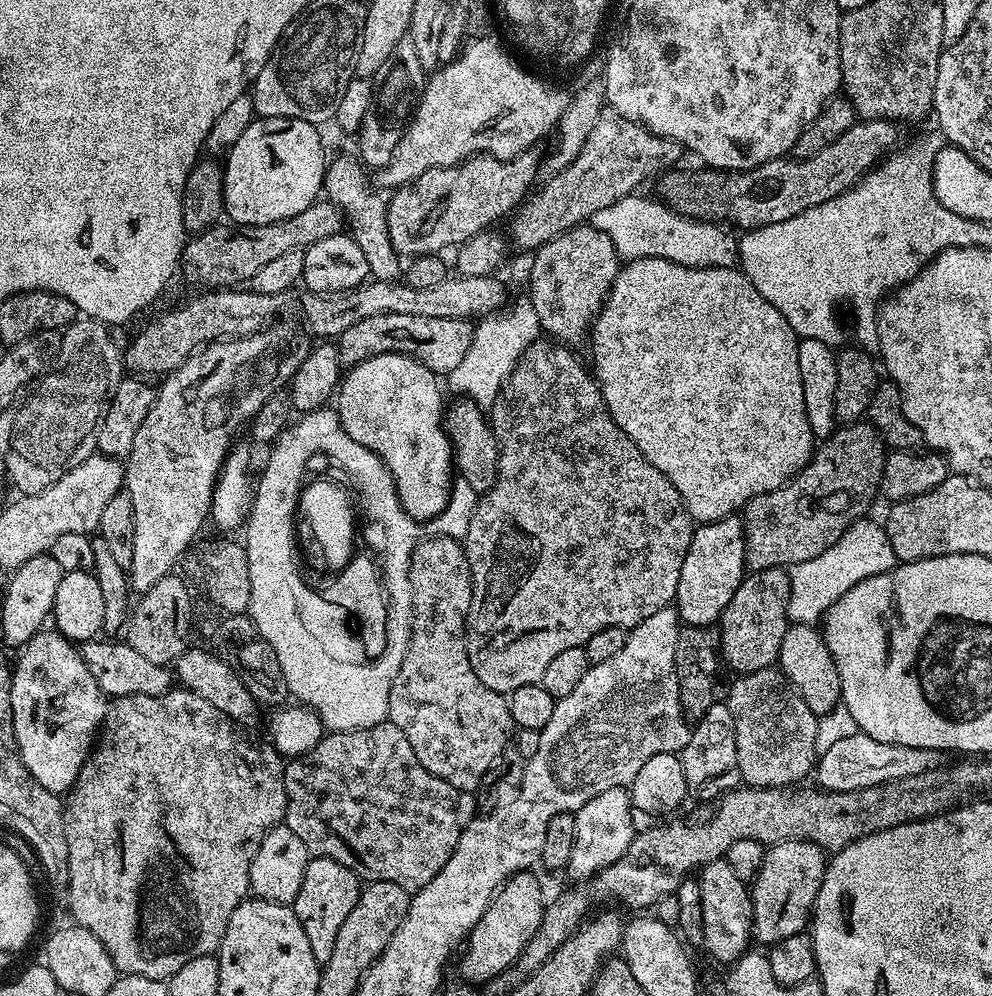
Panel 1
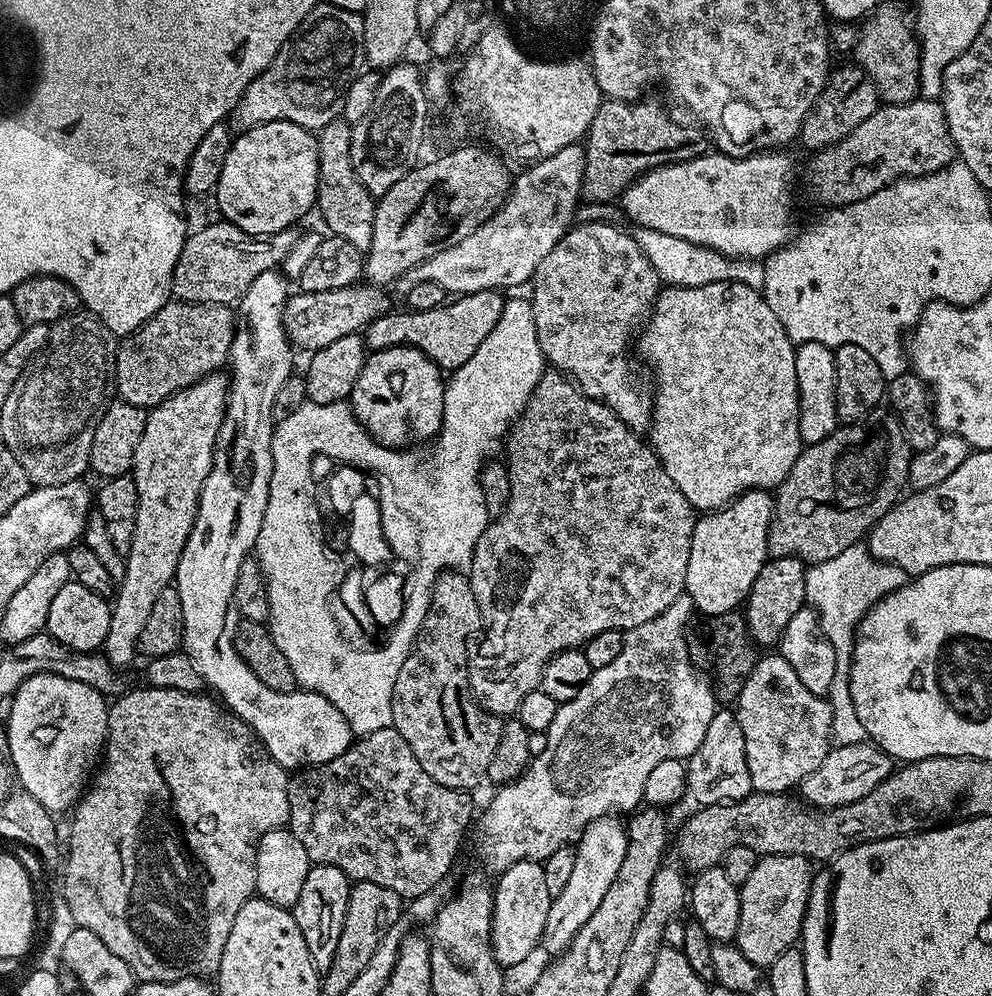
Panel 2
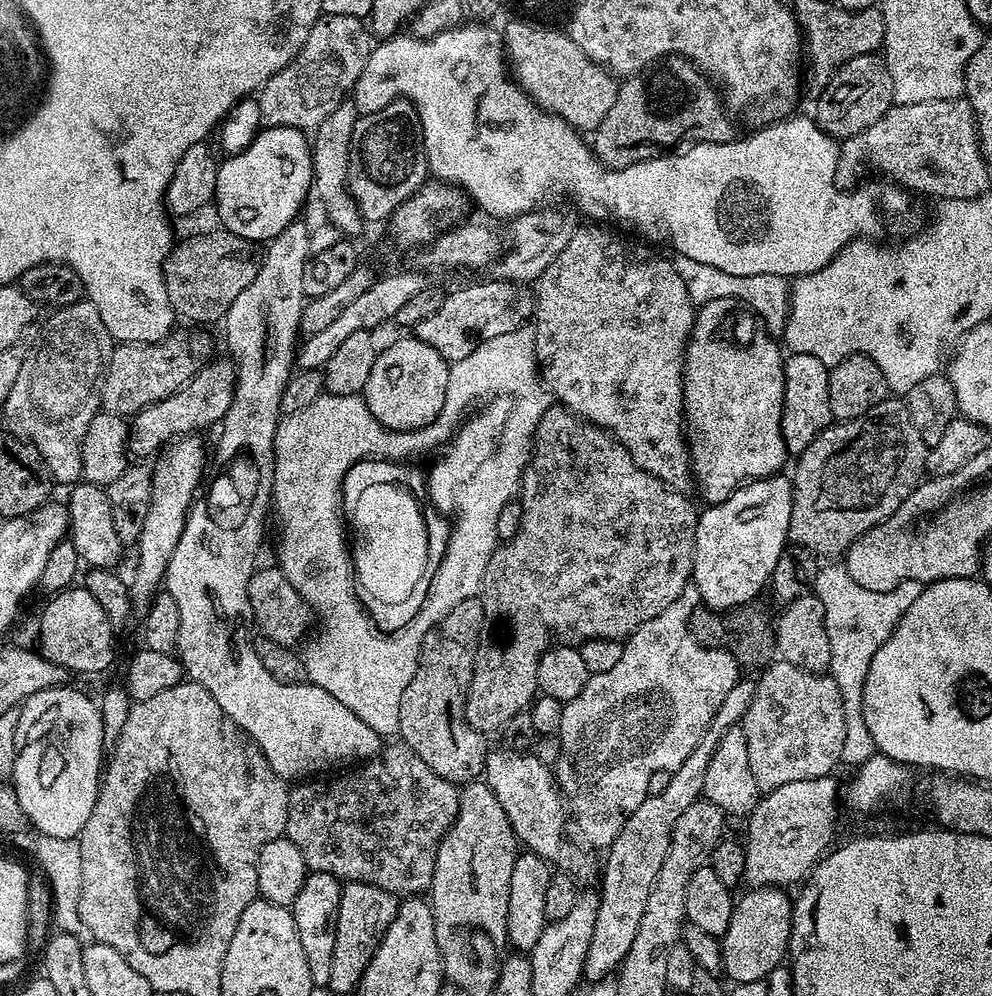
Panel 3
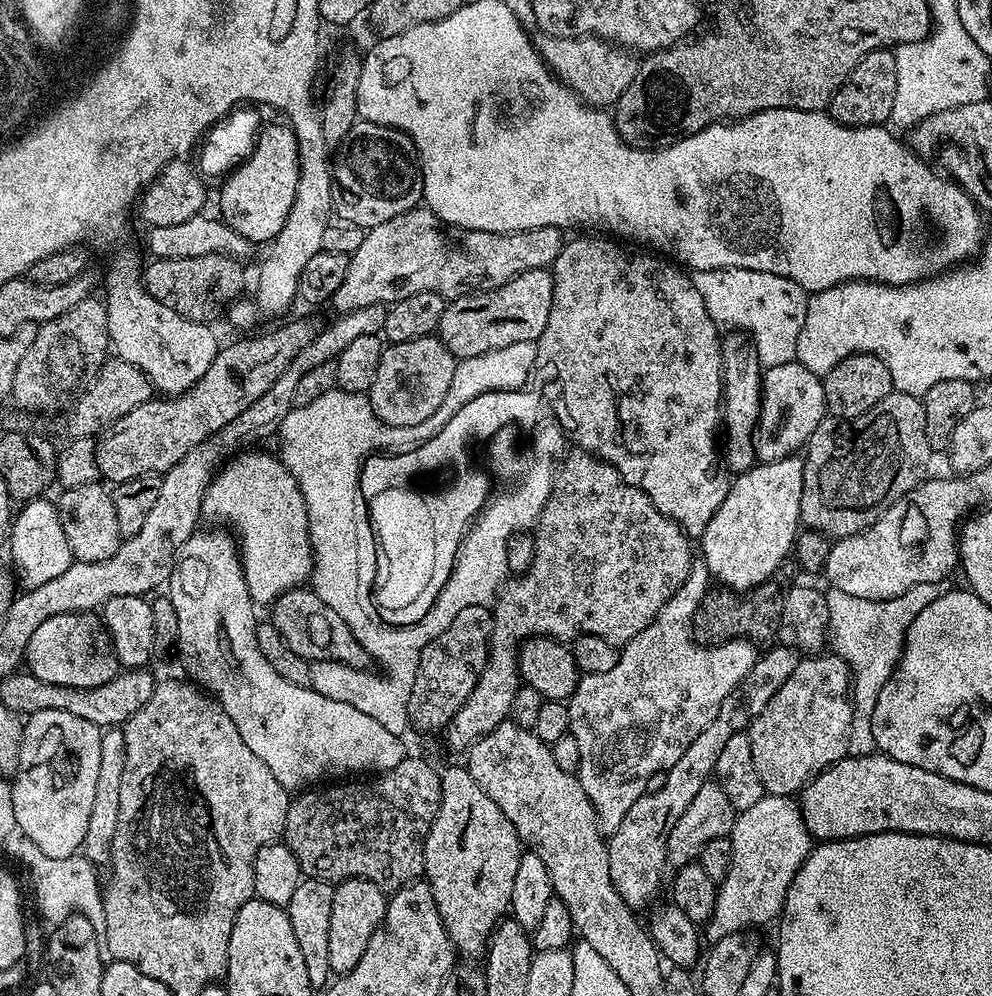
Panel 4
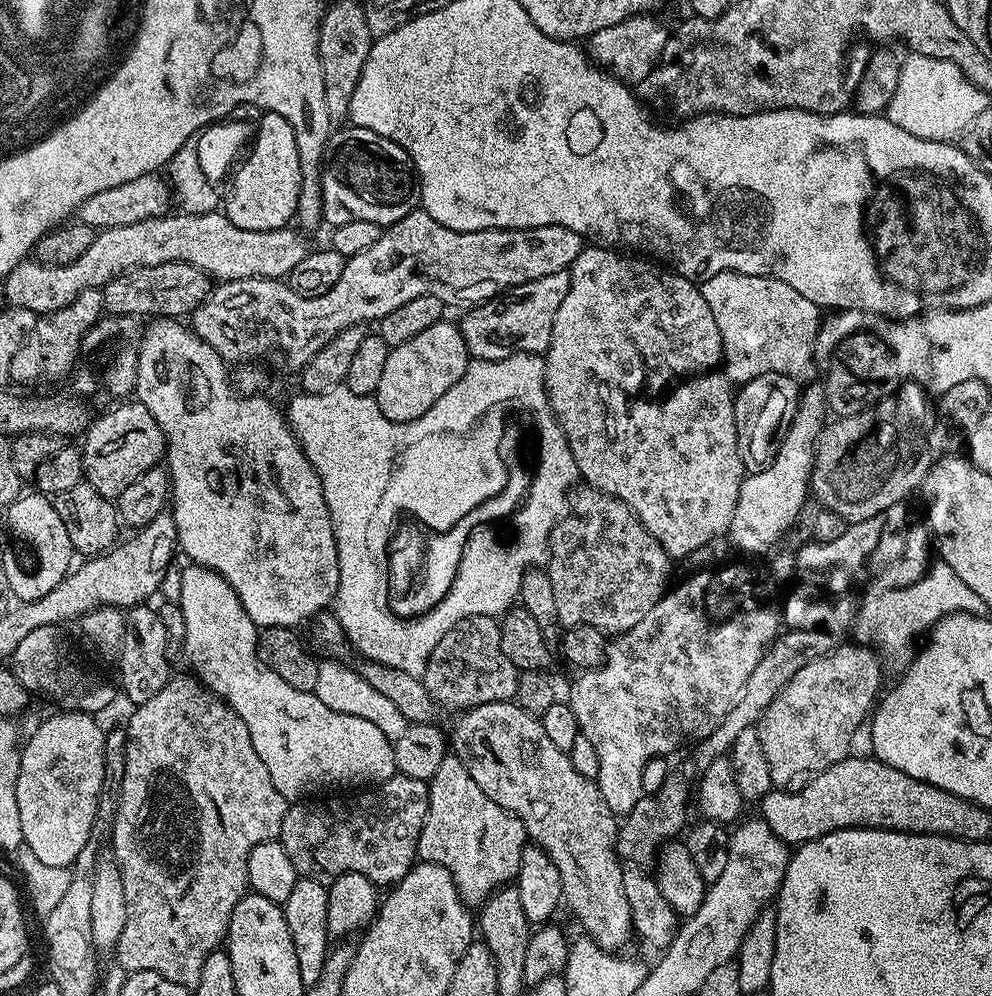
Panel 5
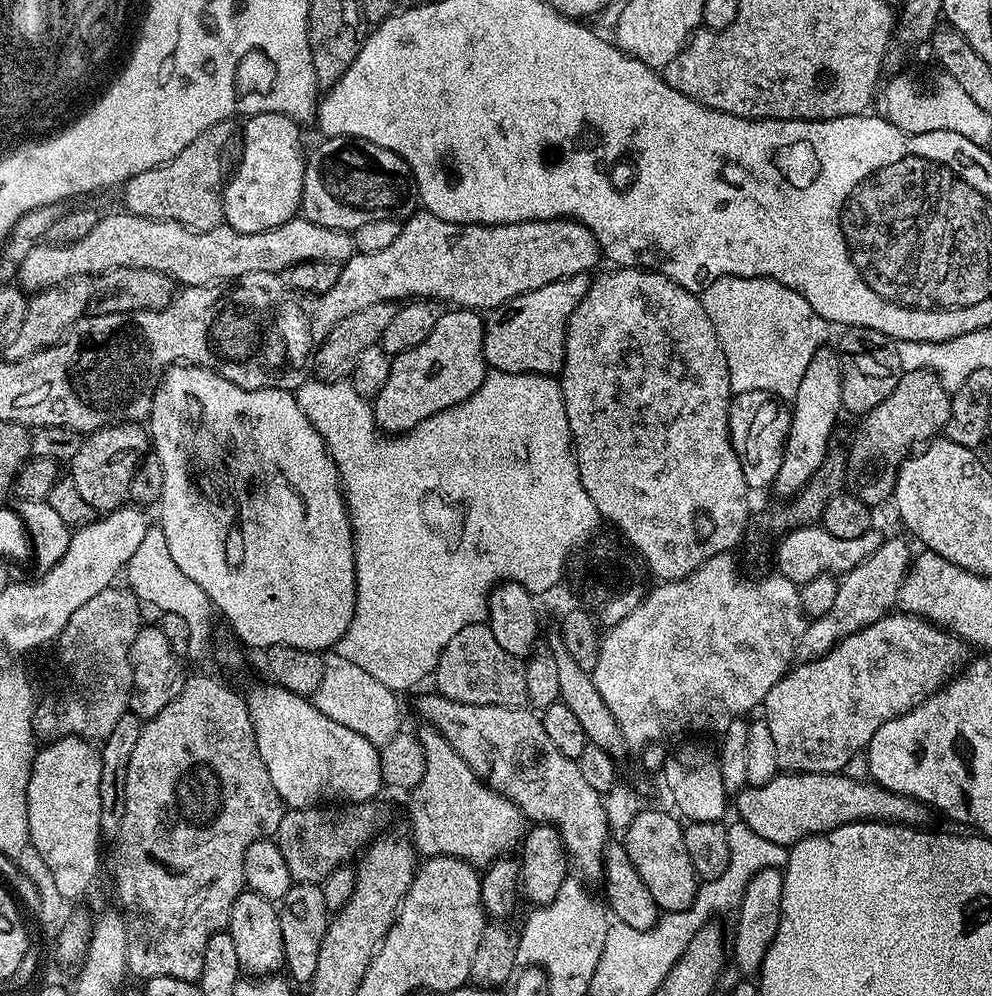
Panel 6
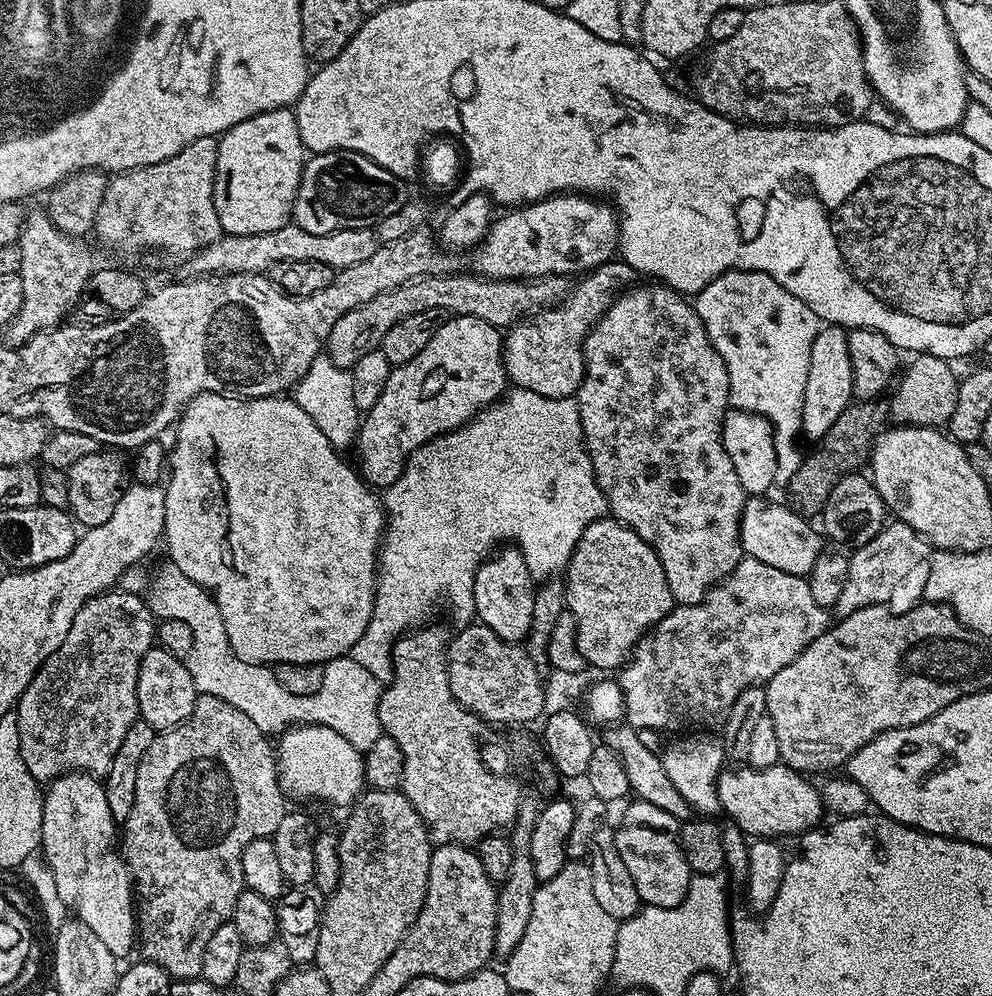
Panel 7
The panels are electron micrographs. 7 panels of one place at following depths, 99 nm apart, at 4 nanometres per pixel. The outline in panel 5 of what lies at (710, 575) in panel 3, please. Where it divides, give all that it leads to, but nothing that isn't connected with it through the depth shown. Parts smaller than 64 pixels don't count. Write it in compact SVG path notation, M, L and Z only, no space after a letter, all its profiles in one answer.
M816 382L809 388L805 387L800 394L800 408L794 414L794 422L788 427L784 441L780 443L778 454L770 466L761 472L745 475L742 490L738 494L738 506L734 510L734 518L730 518L726 533L727 539L732 539L732 544L738 551L771 553L800 517L800 511L806 507L807 500L804 499L809 499L810 496L816 439L826 423L824 412L826 413L826 401L823 383Z

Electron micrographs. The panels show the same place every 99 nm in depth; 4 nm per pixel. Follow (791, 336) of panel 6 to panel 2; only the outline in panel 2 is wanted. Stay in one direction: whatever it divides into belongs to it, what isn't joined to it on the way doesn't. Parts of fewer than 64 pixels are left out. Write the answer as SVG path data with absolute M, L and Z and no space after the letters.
M637 227L634 232L642 254L654 266L665 285L674 288L686 286L708 286L710 282L742 282L757 290L764 287L764 265L751 260L733 260L731 256L723 256L720 252L710 250L706 246L698 246L694 242L686 242L682 238L674 238L674 234L662 234L658 230Z

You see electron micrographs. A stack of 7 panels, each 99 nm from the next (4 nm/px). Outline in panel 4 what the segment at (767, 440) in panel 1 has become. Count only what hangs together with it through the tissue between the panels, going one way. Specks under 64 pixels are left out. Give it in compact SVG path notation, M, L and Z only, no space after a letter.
M732 334L729 340L722 344L724 357L724 402L722 405L722 432L728 435L728 441L723 441L722 456L727 467L733 473L739 474L753 467L757 463L756 458L756 425L760 422L760 381L762 379L762 365L756 358L755 351L746 343L745 337L740 334Z

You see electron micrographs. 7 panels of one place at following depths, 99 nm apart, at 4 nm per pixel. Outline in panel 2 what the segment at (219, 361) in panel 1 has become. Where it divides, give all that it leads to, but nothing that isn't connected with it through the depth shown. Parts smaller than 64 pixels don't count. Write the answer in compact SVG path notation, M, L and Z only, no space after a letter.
M223 371L211 372L201 380L196 380L189 388L183 388L167 396L148 412L142 438L138 438L130 473L138 486L138 522L134 526L134 542L126 557L124 577L119 580L118 591L110 604L110 630L106 630L106 642L102 649L102 654L118 670L124 670L127 664L135 662L136 652L138 656L140 648L140 635L150 618L150 610L154 610L158 594L162 594L162 590L170 587L176 579L178 558L182 558L186 538L190 538L190 530L194 526L200 501L200 491L210 474L218 430L224 421L224 411L228 409L229 387L229 377Z

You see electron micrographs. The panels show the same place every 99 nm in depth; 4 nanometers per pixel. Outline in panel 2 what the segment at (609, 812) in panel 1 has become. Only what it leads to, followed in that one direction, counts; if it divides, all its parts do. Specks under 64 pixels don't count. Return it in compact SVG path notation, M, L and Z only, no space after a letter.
M609 814L592 820L590 826L586 826L575 845L574 870L562 894L552 898L550 914L546 917L546 930L542 930L540 948L548 951L549 957L555 958L566 951L570 942L574 942L578 930L590 922L590 914L594 914L594 910L598 910L602 903L602 898L606 898L610 882L618 878L618 866L622 866L622 858L626 858L627 845L628 829L619 815Z

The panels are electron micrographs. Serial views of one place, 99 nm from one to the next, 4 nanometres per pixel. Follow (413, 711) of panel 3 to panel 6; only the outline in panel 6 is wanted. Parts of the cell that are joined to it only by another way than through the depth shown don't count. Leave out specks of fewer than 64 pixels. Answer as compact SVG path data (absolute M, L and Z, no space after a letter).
M487 623L466 626L446 642L436 660L435 680L435 691L454 702L507 708L522 708L528 704L524 660L514 654L506 654L506 650L498 646Z

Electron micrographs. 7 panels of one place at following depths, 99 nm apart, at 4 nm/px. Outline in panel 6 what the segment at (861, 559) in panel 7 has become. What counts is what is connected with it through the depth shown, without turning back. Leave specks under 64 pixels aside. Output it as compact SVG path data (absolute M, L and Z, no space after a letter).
M885 539L862 563L854 566L854 570L843 573L839 577L838 594L834 597L830 610L826 610L826 614L815 617L805 627L796 647L795 659L800 662L819 660L839 640L845 640L850 634L889 615L897 607L900 587L913 559L913 549L908 549L906 541Z

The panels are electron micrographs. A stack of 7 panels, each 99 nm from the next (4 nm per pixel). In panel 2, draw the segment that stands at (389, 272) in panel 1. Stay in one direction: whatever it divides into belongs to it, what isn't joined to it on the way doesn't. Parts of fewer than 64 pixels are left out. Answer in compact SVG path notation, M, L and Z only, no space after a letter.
M337 118L319 129L316 136L318 146L318 190L315 207L320 208L327 231L338 238L346 238L350 246L367 250L374 234L376 200L362 186L358 174L354 174L354 162L350 158L352 125L343 118Z

